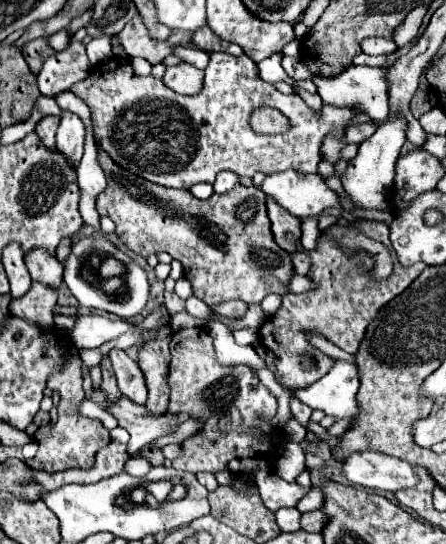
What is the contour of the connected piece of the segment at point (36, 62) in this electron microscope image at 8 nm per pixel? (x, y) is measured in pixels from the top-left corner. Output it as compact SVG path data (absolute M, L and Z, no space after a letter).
M36 39L36 41L30 41L28 45L24 45L22 49L22 55L30 67L30 71L36 75L40 71L40 65L44 63L44 59L48 59L50 55L54 53L54 49L48 45L46 39Z

